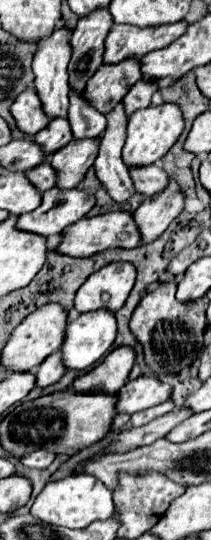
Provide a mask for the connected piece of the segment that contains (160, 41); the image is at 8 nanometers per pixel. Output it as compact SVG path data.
M189 22L161 24L161 28L129 28L129 24L115 24L105 40L105 64L115 64L125 58L141 58L147 52L169 46L187 32Z

